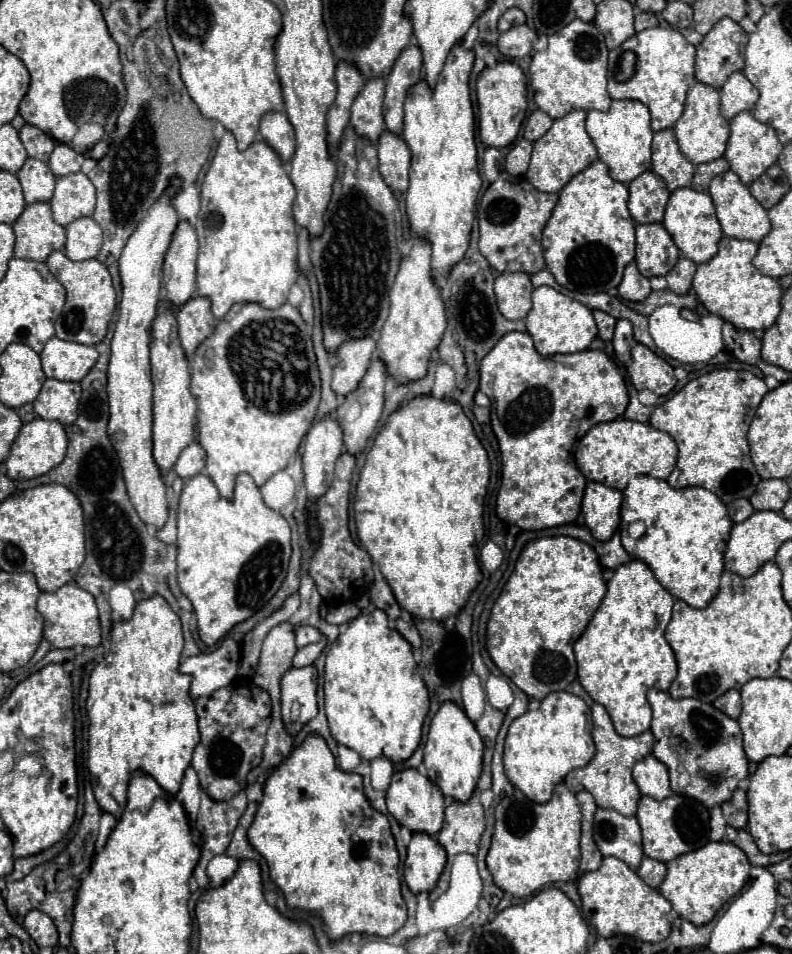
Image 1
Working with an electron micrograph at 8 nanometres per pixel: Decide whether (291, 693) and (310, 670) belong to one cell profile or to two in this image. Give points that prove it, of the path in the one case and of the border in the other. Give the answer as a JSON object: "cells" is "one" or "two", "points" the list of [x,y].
{"cells":"one","points":[[292,687]]}

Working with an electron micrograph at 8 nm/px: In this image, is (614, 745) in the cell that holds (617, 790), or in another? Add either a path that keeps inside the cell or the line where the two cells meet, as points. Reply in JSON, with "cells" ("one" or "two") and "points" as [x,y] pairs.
{"cells":"one","points":[[613,767]]}

